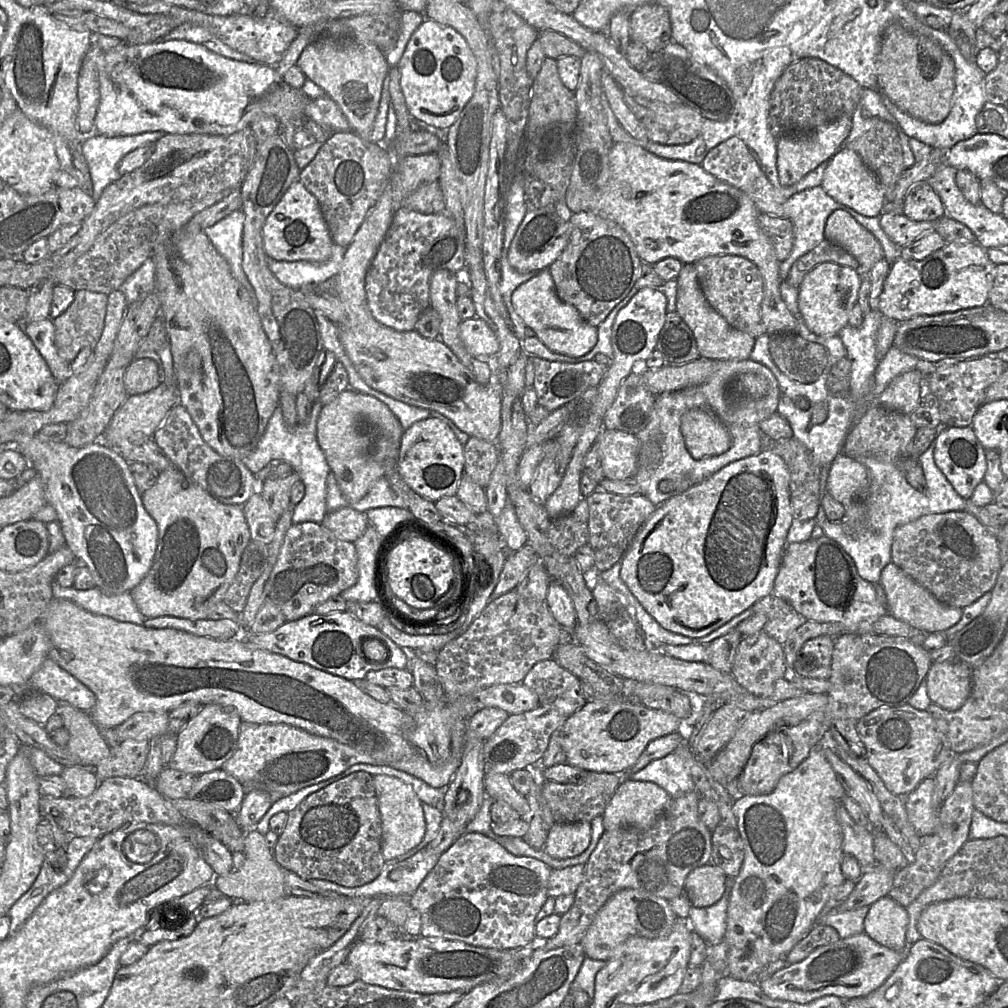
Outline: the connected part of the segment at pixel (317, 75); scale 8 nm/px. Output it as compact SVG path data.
M321 35L306 46L297 65L306 78L324 89L337 103L352 132L367 141L378 113L382 86L390 69L385 53L372 43Z

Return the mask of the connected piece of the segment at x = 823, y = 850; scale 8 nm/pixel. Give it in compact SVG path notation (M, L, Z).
M817 745L811 749L809 756L796 769L781 777L771 793L755 796L739 795L735 798L732 809L744 844L744 860L739 874L735 877L727 908L727 927L723 938L728 947L725 975L738 980L753 980L755 974L768 963L784 957L809 932L812 926L820 920L822 912L831 905L831 890L845 881L841 870L841 863L844 857L843 834L837 820L837 809L845 795L845 790L832 766L825 758L821 745Z

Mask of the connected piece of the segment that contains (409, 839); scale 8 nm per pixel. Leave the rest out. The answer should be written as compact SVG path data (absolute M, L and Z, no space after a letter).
M375 775L374 784L382 821L382 855L385 861L390 861L413 849L423 840L426 831L423 802L409 784L398 778Z

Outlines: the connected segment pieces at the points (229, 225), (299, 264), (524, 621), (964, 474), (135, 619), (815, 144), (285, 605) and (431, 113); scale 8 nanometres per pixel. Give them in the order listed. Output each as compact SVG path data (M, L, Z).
M237 210L204 230L217 251L228 261L233 274L240 282L247 279L243 270L244 221L244 212Z
M334 243L332 255L325 262L270 260L269 266L276 278L288 287L299 290L306 285L324 286L339 273L345 253L345 247Z
M517 589L491 600L468 630L447 643L440 651L434 665L449 700L456 700L496 684L517 684L540 661L552 659L561 644L563 627L551 613L546 601L535 601L522 596Z
M941 427L934 440L933 458L956 493L964 499L970 499L986 472L985 449L977 440L972 427Z
M55 579L52 584L52 593L54 599L72 601L93 614L108 616L120 622L141 625L146 619L138 610L129 592L109 595L98 587L87 590L78 590L73 586L65 588Z
M842 115L837 119L815 128L813 131L798 134L784 134L778 138L777 142L777 171L778 178L782 186L792 186L800 181L809 172L816 169L824 161L830 160L832 156L841 148L844 140L852 129L852 115Z
M292 524L270 575L268 600L279 607L286 621L294 621L313 613L320 603L355 585L357 579L354 543L337 538L322 524Z
M429 18L413 33L397 65L401 72L401 88L412 118L440 133L453 125L474 94L477 79L477 61L465 38L453 27Z

